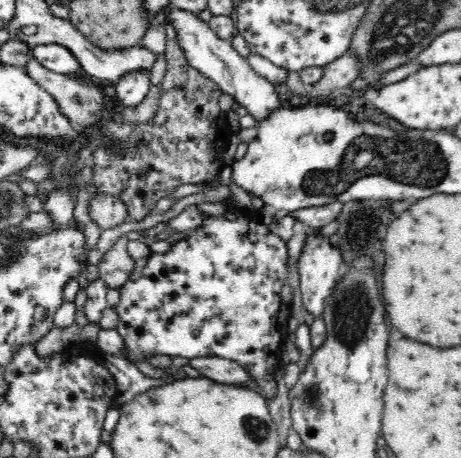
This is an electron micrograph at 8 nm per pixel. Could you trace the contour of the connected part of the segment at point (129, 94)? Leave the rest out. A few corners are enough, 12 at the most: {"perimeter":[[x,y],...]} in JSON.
{"perimeter":[[134,69],[114,82],[114,95],[125,106],[146,97],[150,71]]}

